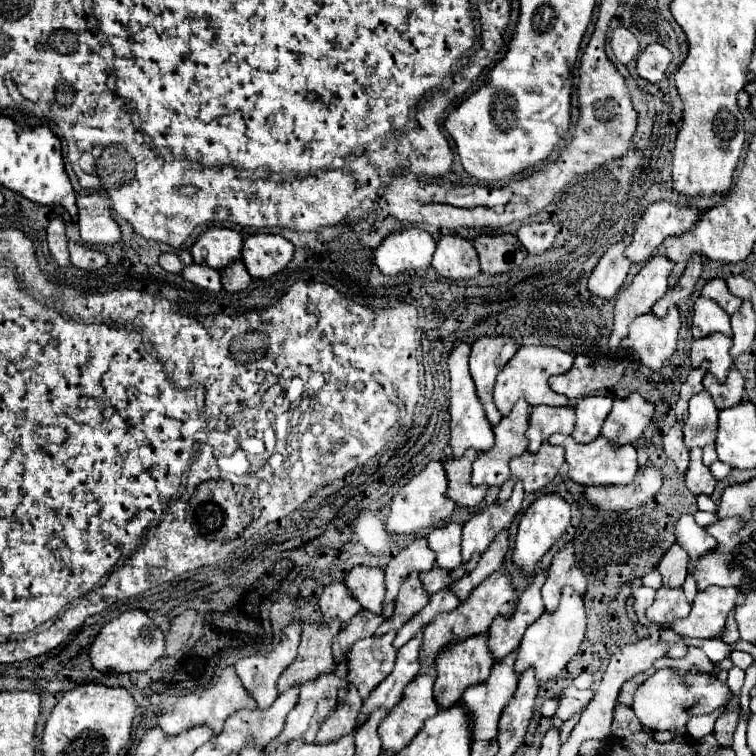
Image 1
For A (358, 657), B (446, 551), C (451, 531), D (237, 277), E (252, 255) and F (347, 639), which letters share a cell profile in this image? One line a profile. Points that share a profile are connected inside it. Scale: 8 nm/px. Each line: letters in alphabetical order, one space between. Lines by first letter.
A
B C
D
E
F

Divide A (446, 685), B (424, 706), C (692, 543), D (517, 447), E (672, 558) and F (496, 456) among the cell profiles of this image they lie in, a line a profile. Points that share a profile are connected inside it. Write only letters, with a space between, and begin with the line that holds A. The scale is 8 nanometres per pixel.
A
B
C
D F
E

